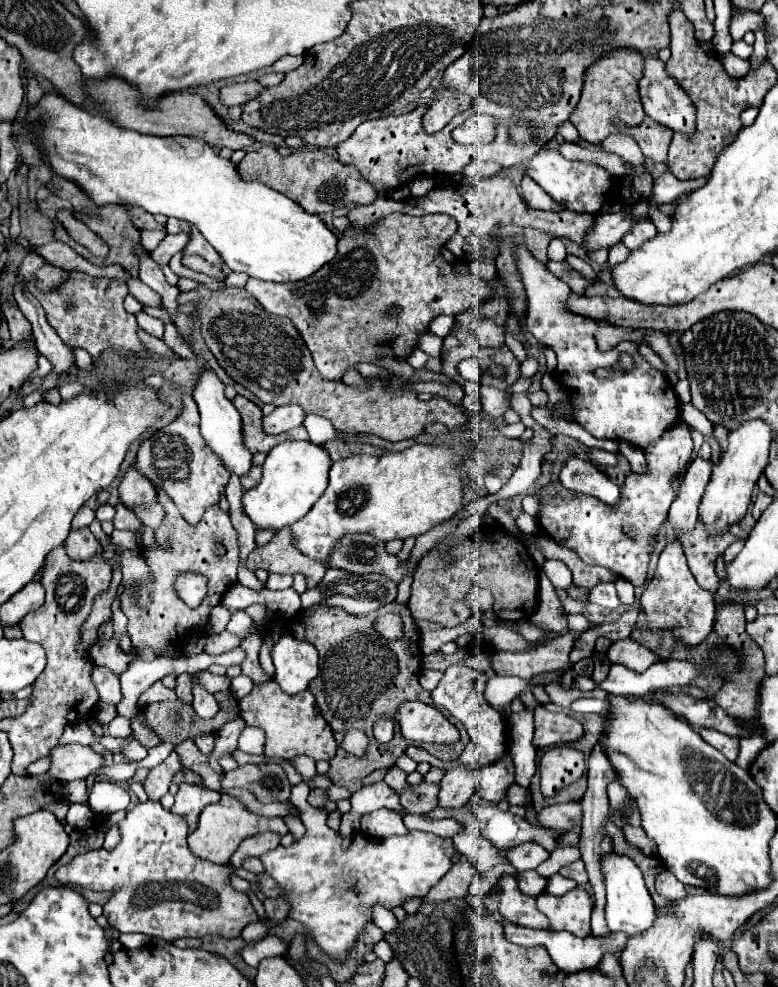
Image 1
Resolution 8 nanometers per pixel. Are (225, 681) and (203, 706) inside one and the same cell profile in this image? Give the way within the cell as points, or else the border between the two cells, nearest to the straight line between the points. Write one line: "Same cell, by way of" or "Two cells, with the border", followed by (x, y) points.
Two cells, with the border (203, 671), (199, 676), (200, 684), (202, 684), (202, 686), (204, 686), (204, 688), (206, 688), (208, 692), (215, 695)

